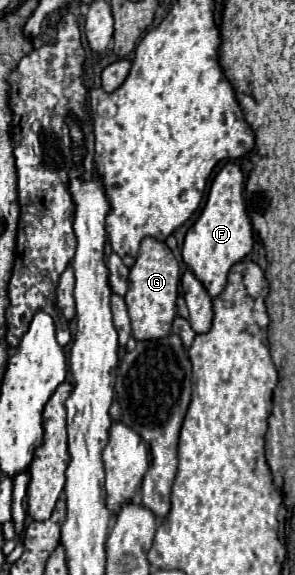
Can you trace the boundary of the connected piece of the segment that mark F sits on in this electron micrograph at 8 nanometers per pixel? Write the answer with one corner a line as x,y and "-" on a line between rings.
227,162
215,174
205,208
185,234
181,250
183,262
203,282
211,298
215,298
223,292
231,266
237,264
241,258
245,258
251,252
251,248
253,248
253,230
243,202
243,172
237,164

